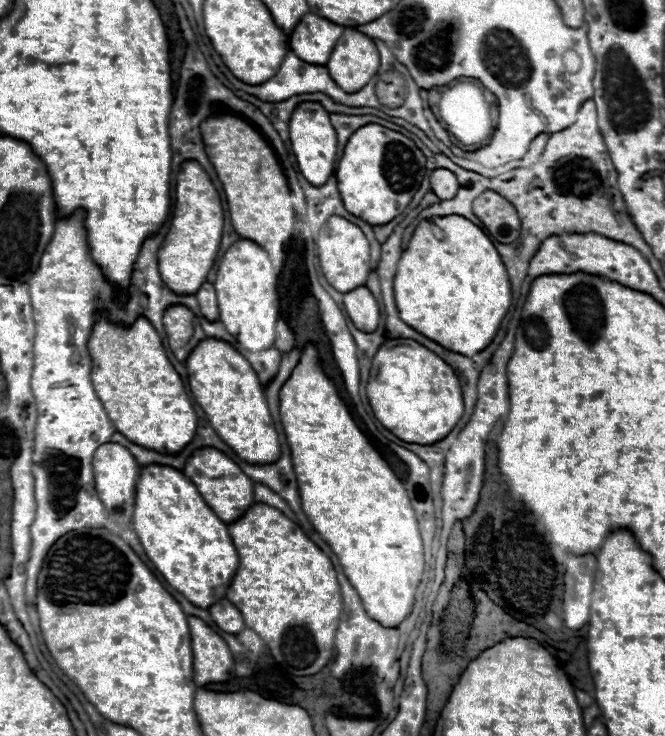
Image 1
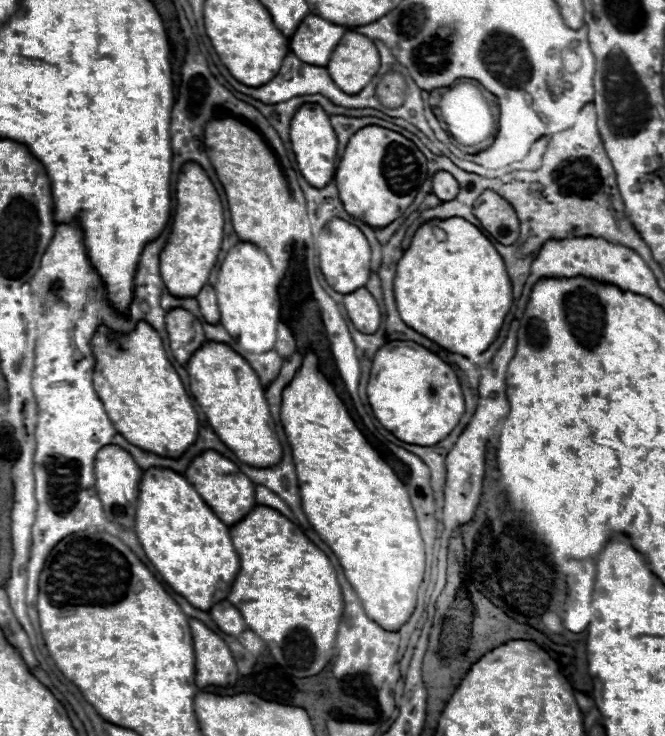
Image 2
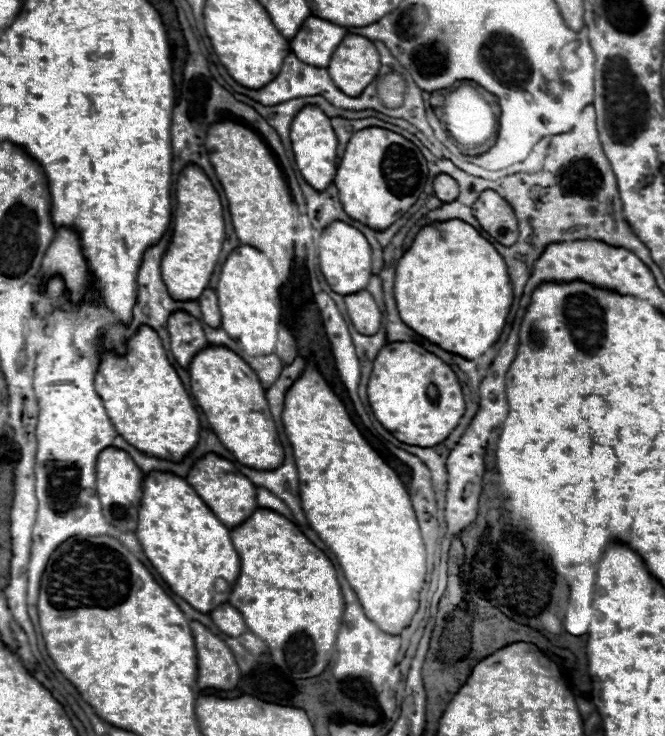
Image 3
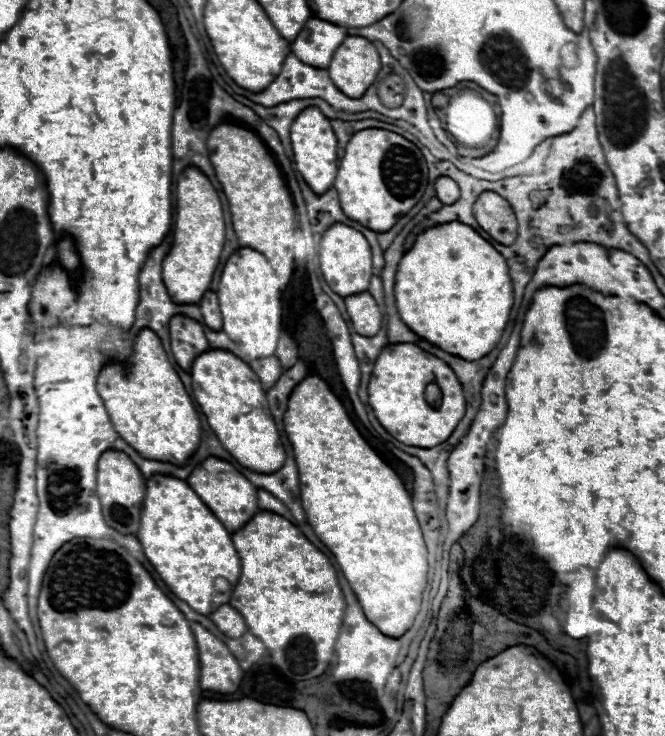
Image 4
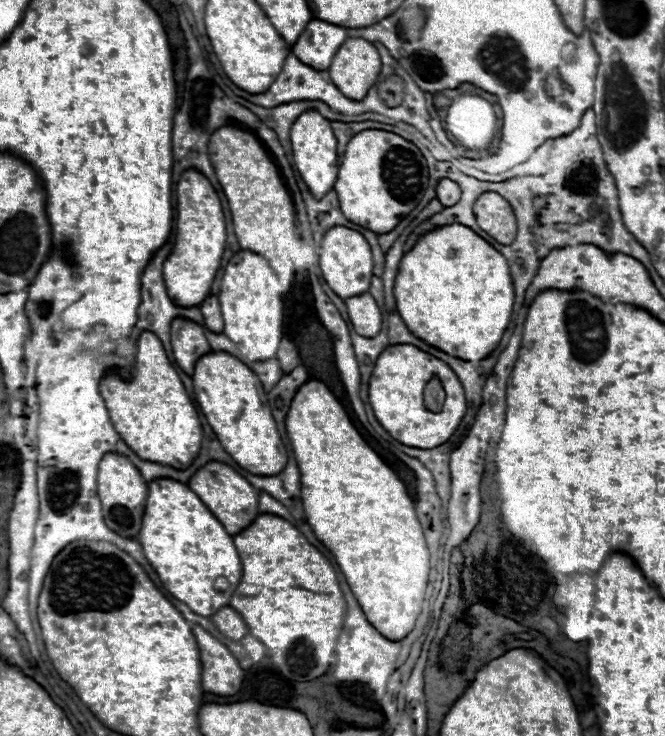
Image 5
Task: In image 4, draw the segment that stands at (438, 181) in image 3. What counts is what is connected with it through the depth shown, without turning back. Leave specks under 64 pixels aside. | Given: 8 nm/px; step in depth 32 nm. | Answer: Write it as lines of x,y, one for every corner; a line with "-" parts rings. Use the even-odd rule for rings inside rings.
442,176
436,180
434,184
434,190
436,190
436,198
442,202
442,204
454,204
458,198
460,198
460,188
458,184
448,178
448,176

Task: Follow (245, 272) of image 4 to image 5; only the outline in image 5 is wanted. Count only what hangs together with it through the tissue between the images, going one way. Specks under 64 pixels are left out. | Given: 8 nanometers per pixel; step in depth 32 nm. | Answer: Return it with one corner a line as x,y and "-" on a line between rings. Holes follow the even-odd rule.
240,250
226,266
220,286
220,310
224,318
224,334
242,346
250,362
276,358
282,340
284,306
280,298
280,284
270,264
250,250

